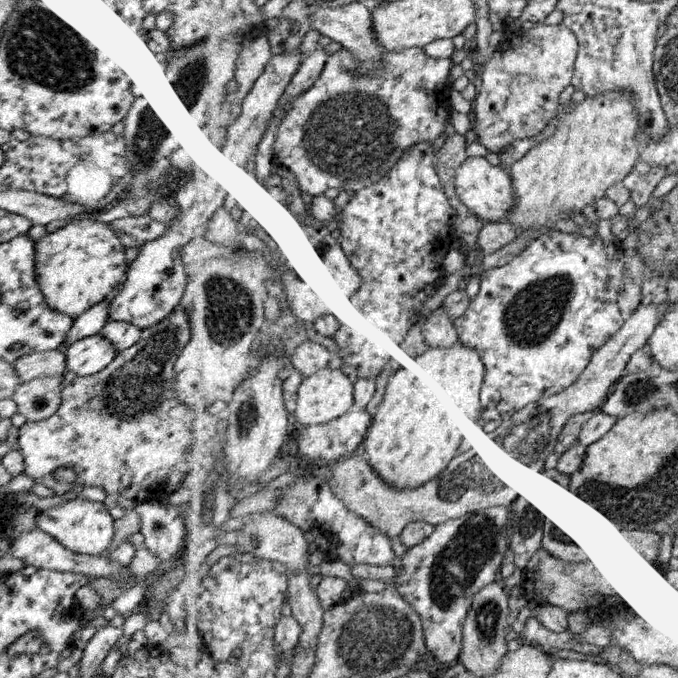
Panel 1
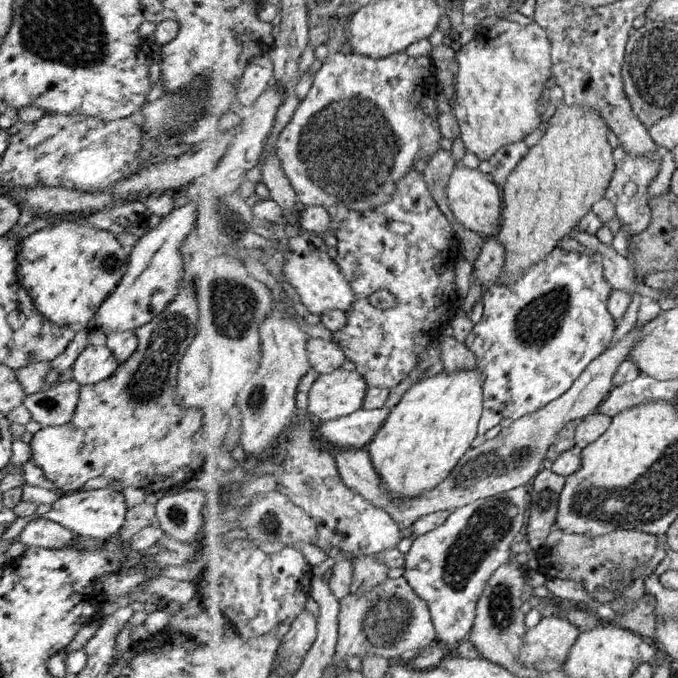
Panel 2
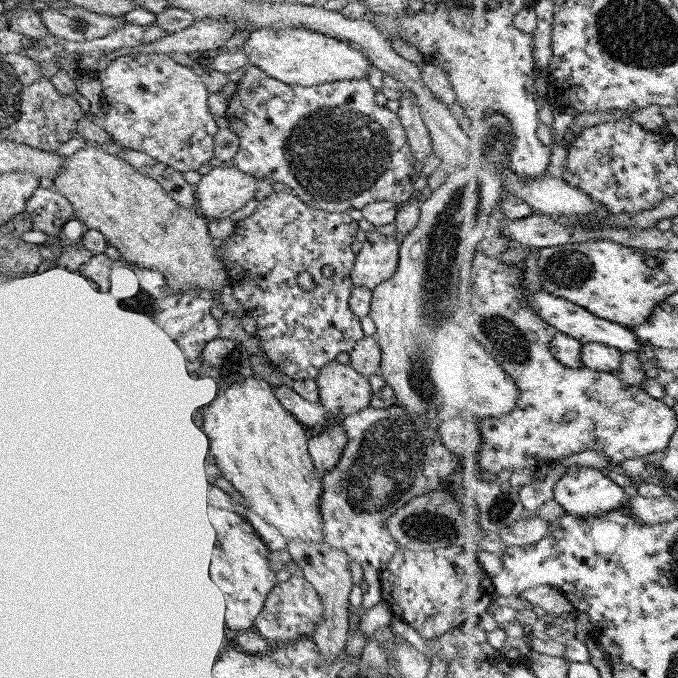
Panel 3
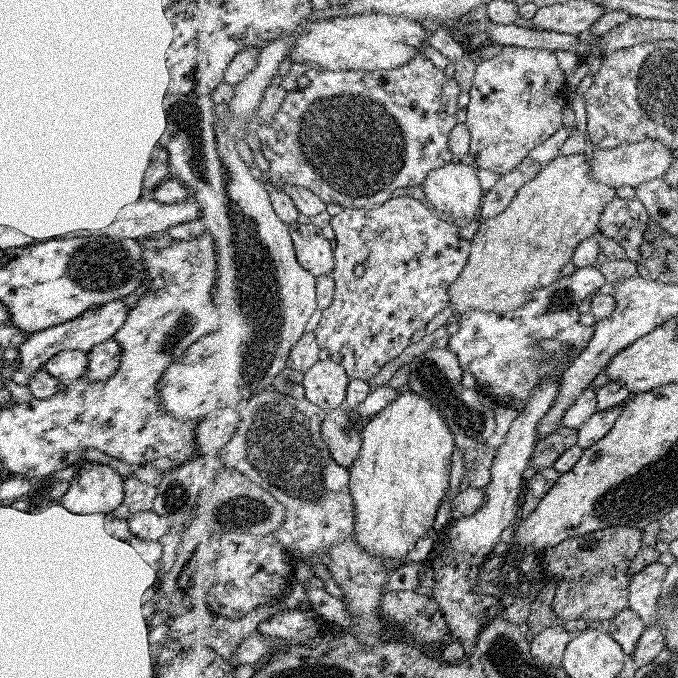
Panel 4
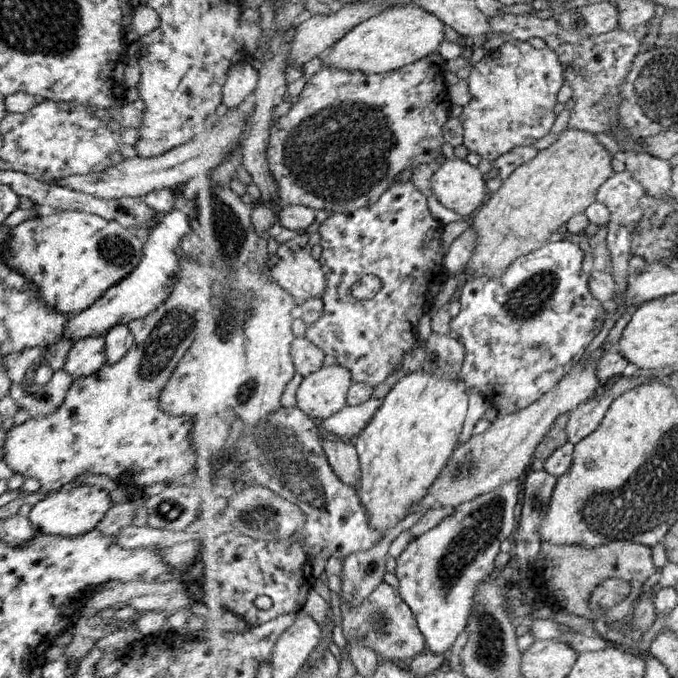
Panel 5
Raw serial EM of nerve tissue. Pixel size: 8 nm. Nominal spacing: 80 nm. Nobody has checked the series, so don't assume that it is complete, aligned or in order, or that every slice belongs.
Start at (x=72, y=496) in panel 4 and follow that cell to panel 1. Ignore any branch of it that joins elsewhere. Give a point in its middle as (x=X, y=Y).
(x=85, y=527)

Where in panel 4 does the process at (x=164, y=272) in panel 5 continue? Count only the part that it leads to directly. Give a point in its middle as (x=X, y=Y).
(x=92, y=327)

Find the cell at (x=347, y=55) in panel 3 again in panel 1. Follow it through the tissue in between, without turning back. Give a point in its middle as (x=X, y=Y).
(x=441, y=11)

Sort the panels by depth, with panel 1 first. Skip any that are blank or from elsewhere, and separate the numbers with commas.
1, 2, 5, 3, 4

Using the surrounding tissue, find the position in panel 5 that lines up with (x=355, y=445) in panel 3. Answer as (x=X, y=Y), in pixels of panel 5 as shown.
(x=310, y=443)

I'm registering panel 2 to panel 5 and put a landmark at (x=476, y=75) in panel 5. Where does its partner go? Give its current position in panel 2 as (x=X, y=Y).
(x=464, y=55)

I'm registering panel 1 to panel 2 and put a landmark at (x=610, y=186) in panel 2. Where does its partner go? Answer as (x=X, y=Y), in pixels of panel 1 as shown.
(x=627, y=176)

